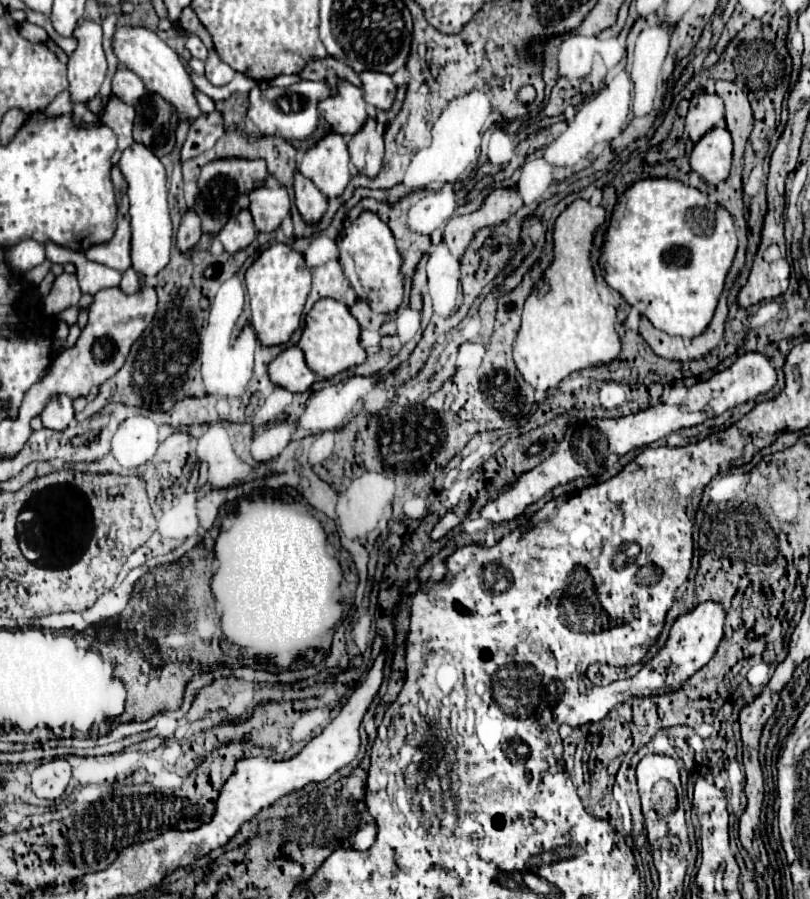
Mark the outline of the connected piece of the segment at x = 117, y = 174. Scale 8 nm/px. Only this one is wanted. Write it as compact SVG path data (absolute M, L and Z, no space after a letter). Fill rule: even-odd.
M119 167L111 171L115 199L117 199L117 227L109 241L93 245L85 257L95 263L103 263L117 271L127 271L131 267L131 229L129 229L129 201L127 201L127 181L123 179Z

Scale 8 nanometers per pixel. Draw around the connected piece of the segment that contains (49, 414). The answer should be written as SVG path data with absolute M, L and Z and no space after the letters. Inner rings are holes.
M65 395L51 401L47 405L47 409L41 413L43 425L47 429L53 429L53 431L65 431L73 419L75 419L73 401L69 397L65 397Z

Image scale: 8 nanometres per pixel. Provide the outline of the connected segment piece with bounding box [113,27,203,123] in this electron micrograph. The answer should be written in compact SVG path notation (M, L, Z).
M117 27L113 47L115 47L115 55L117 55L119 63L127 65L127 69L137 73L149 93L163 97L181 115L181 121L193 123L197 117L203 115L203 111L199 109L197 97L195 97L197 87L195 87L191 75L183 67L177 51L173 51L167 43L163 43L157 37L157 33L153 33L145 27Z

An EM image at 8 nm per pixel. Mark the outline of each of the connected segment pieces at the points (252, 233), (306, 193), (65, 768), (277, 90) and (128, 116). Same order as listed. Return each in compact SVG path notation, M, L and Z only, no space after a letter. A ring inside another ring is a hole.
M241 211L237 217L231 217L217 239L225 245L225 251L235 255L241 249L247 249L257 237L257 229L253 225L253 217L249 211Z
M301 173L295 175L293 187L295 187L295 203L301 217L305 219L305 223L317 225L321 217L327 213L327 197L313 185L311 179L303 177Z
M63 757L43 761L31 773L33 793L41 799L55 801L57 797L61 797L65 793L65 789L69 785L69 779L71 779L71 767Z
M301 81L301 83L291 85L291 87L269 87L267 91L253 87L249 93L247 117L265 135L303 141L315 133L315 129L319 125L317 105L319 105L319 101L327 99L331 93L333 91L325 81Z
M111 99L107 103L107 109L103 113L103 123L113 129L113 133L117 135L117 143L119 143L119 149L127 149L131 143L133 143L133 137L131 137L131 131L133 131L133 119L135 119L135 109L131 105L125 105L123 101L119 99Z

